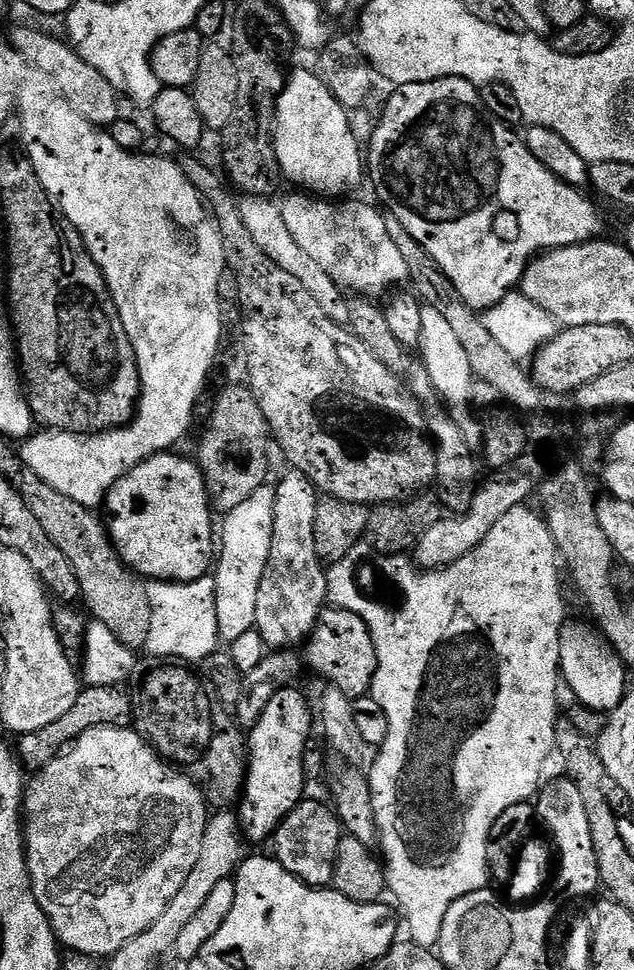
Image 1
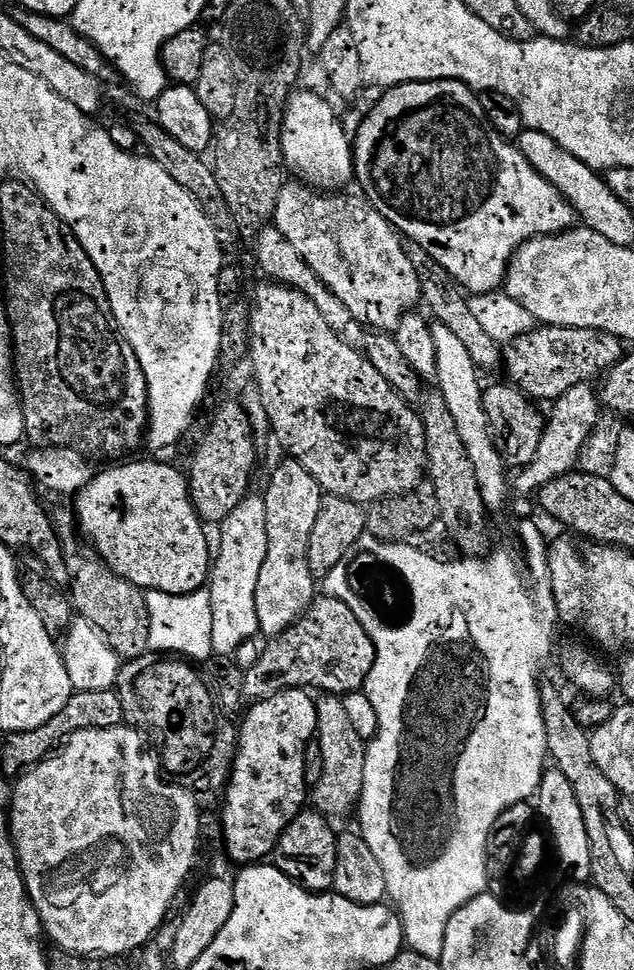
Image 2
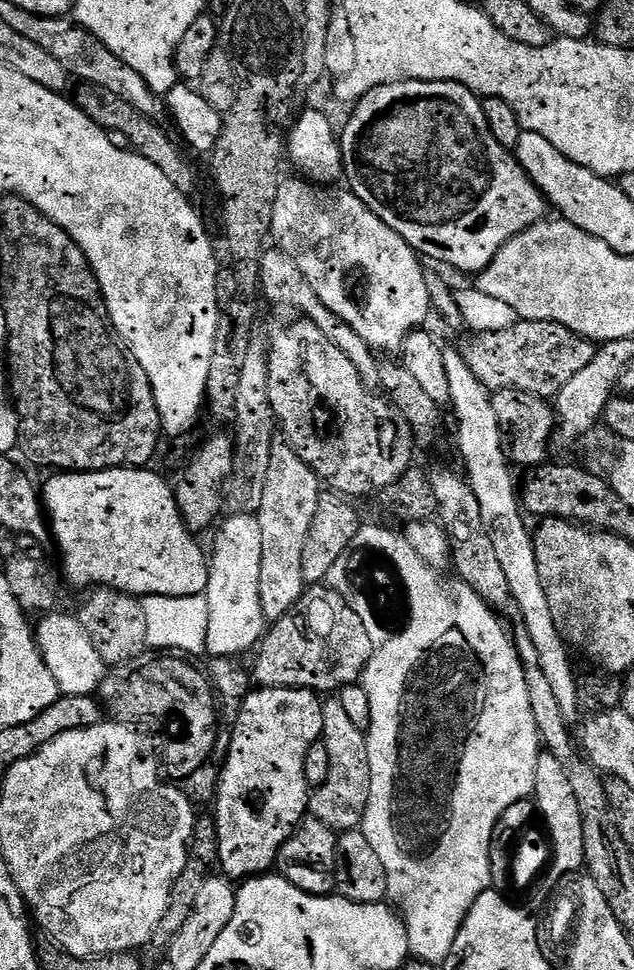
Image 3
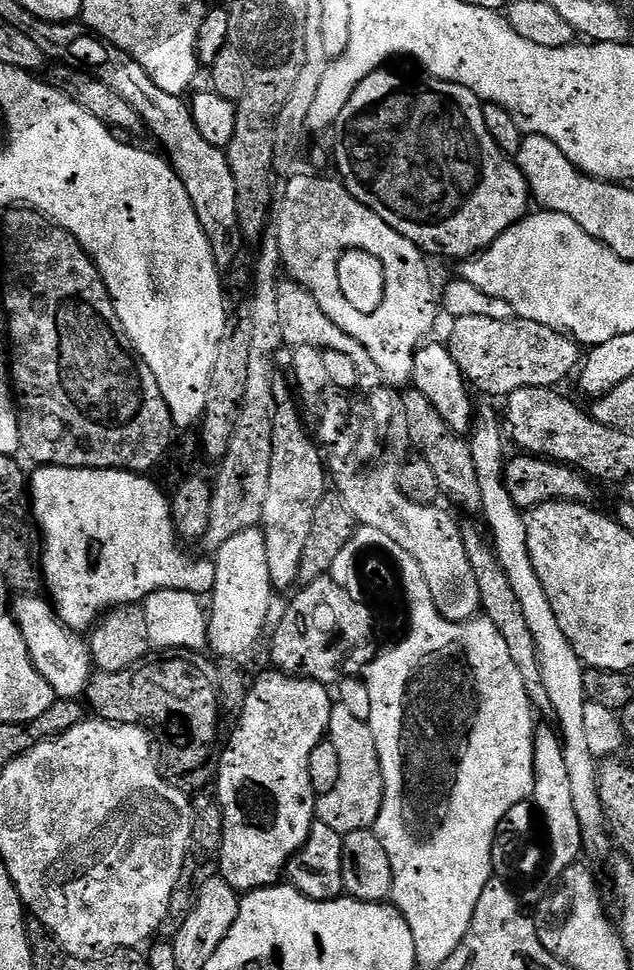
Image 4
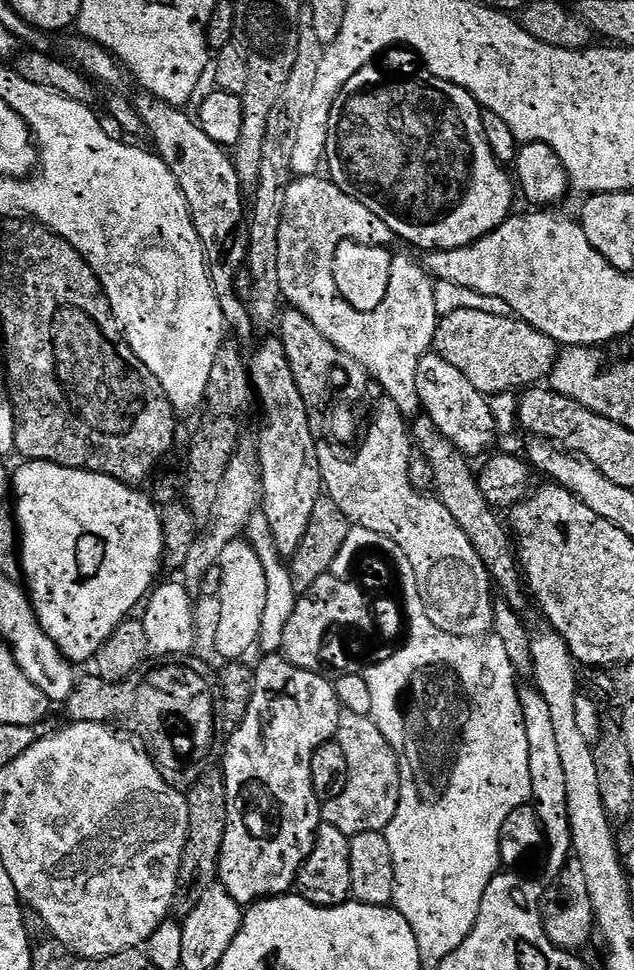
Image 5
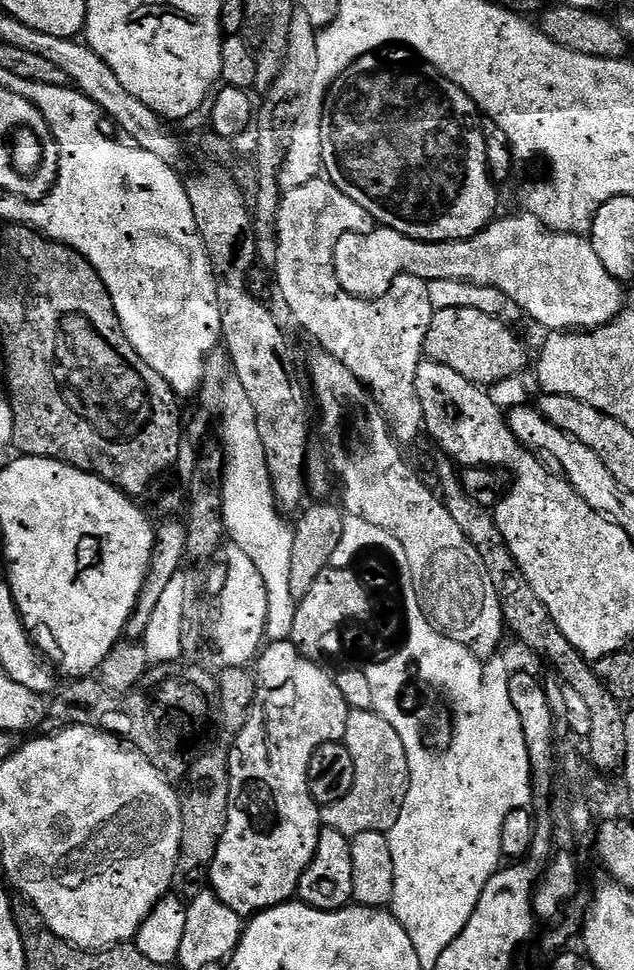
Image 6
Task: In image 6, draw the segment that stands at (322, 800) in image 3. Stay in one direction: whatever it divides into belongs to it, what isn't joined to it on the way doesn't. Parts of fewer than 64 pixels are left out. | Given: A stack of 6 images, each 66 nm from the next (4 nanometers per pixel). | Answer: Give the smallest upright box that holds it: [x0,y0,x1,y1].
[321,708,408,838]

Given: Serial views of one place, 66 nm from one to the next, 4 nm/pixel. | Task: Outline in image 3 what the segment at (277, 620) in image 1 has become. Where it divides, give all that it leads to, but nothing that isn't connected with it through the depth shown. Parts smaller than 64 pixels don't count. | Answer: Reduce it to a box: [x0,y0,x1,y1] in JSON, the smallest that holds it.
[258,442,322,621]

